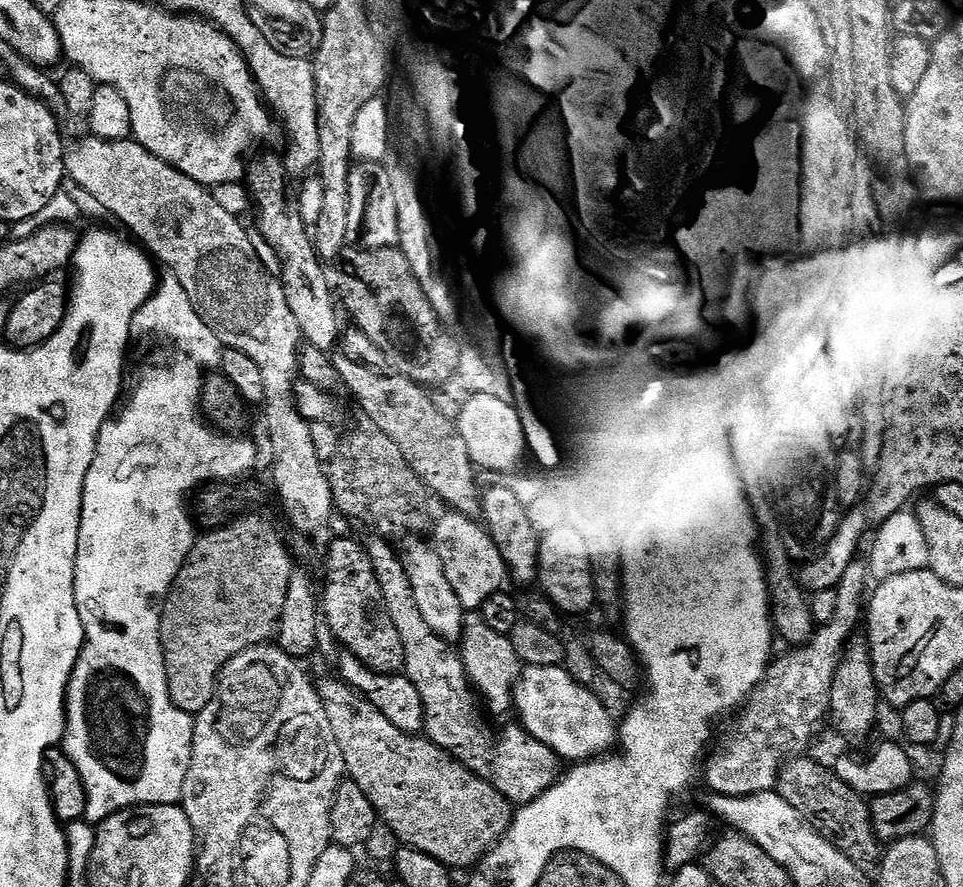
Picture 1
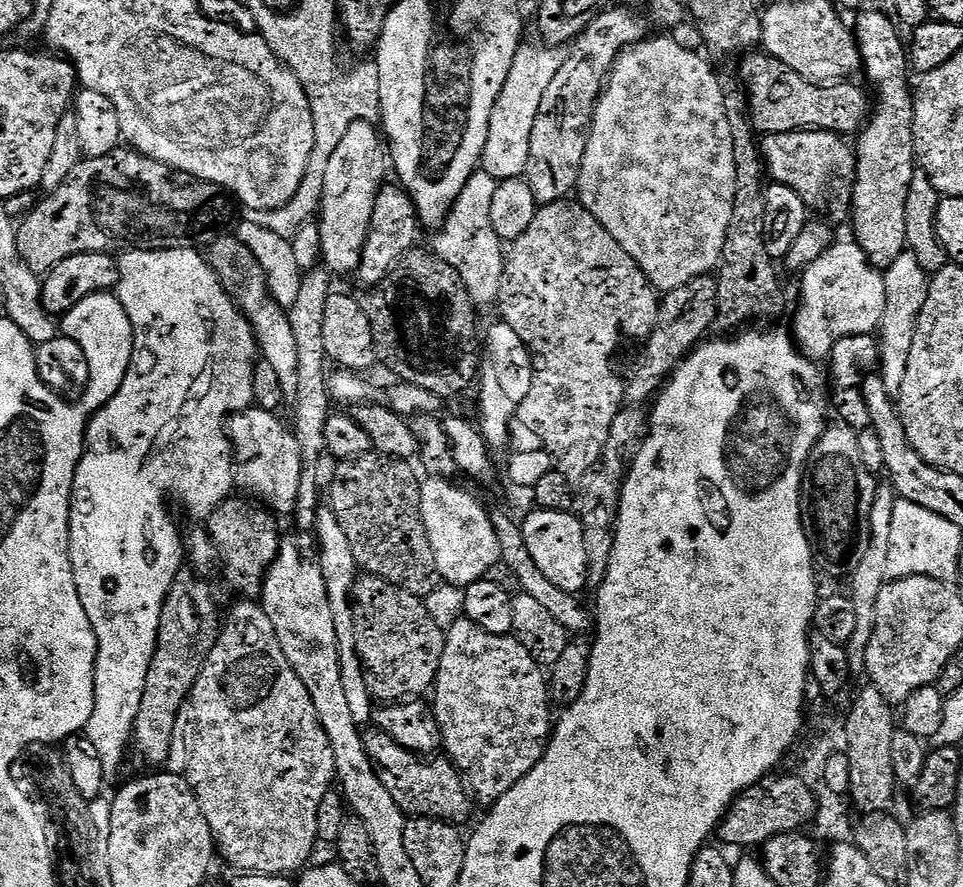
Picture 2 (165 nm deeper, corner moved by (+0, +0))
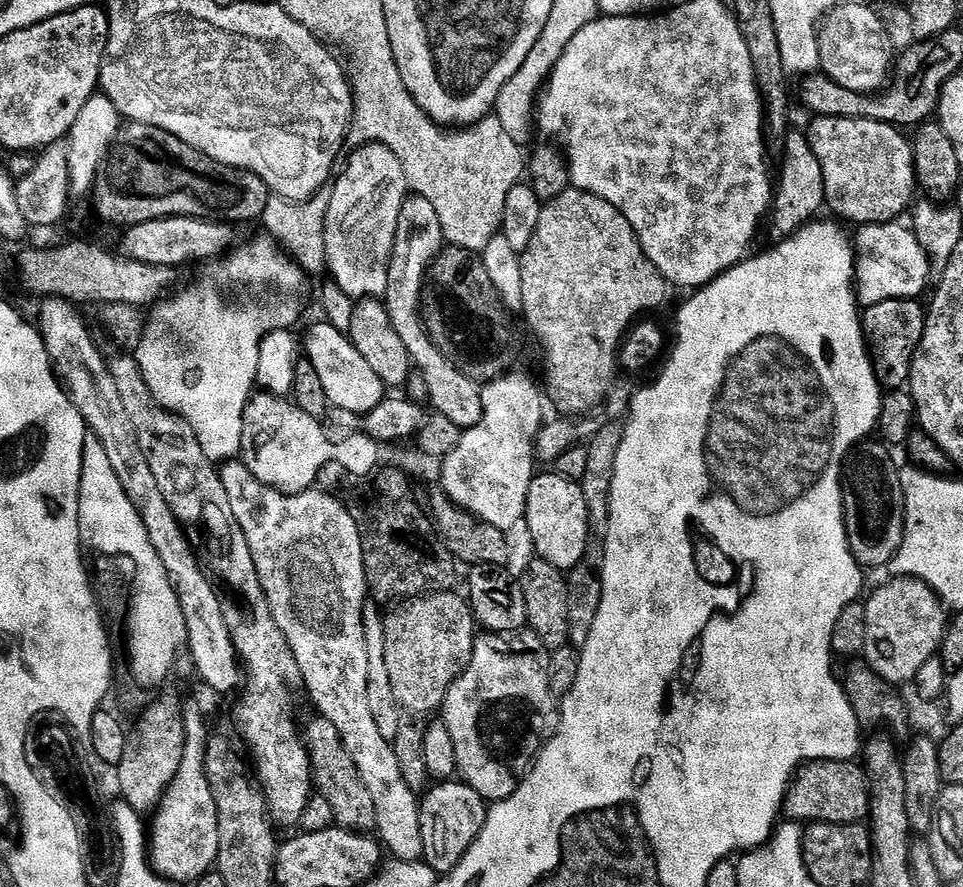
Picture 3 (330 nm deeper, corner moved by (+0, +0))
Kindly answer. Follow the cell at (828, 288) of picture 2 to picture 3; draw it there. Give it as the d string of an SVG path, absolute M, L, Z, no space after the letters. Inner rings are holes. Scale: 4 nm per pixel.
M903 223L863 225L854 240L856 251L856 279L854 286L861 307L890 300L919 299L928 284L930 258L922 250L917 236Z

